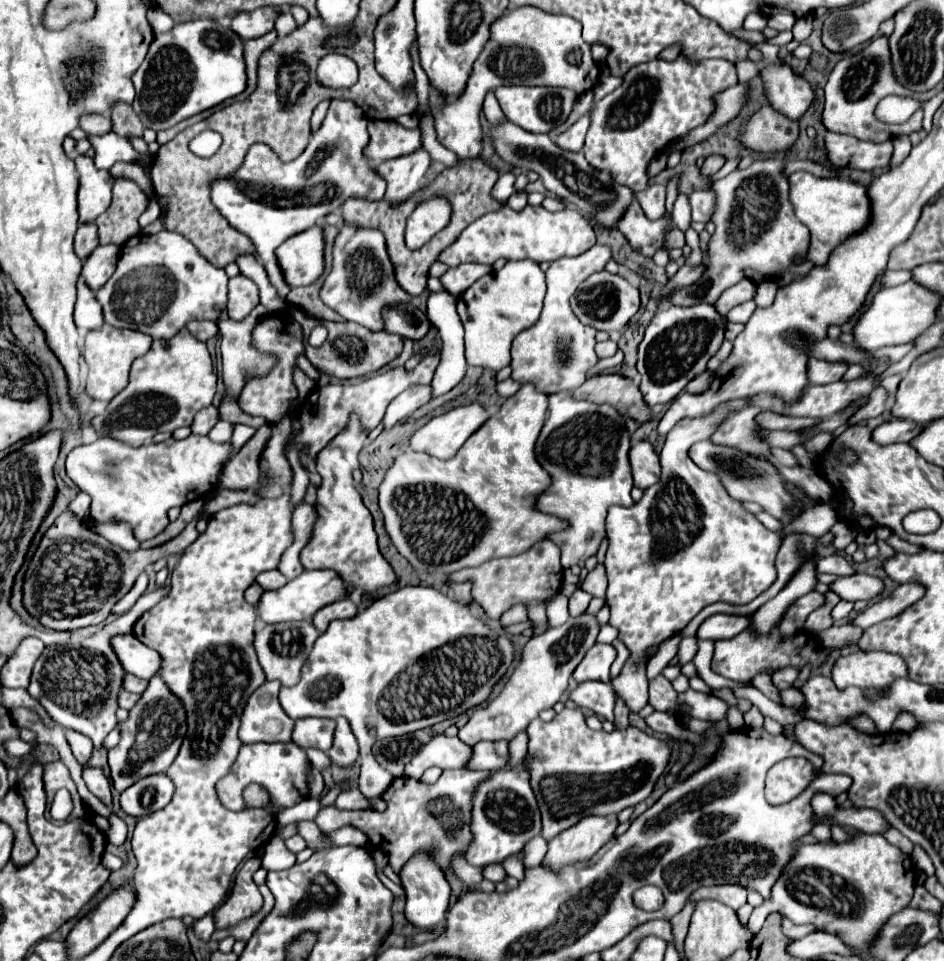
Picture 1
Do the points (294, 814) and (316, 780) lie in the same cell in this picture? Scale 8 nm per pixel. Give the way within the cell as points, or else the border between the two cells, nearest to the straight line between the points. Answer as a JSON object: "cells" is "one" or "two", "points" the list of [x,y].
{"cells":"two","points":[[309,796],[312,798],[318,798],[318,796],[322,794],[325,785]]}

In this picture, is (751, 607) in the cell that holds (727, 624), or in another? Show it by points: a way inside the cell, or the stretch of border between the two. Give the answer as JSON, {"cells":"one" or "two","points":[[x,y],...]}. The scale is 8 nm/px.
{"cells":"two","points":[[697,637],[698,628],[704,623],[704,620],[707,620],[710,616],[713,616],[714,614],[724,613],[751,617]]}

